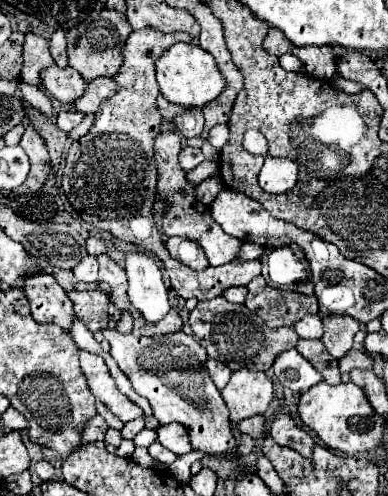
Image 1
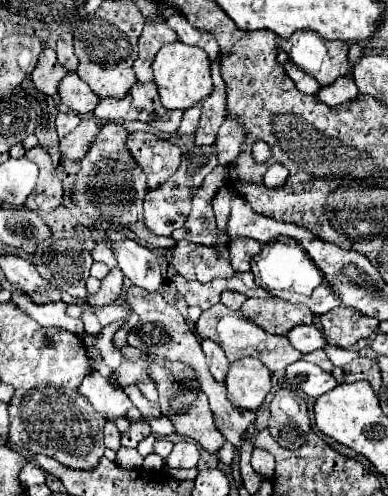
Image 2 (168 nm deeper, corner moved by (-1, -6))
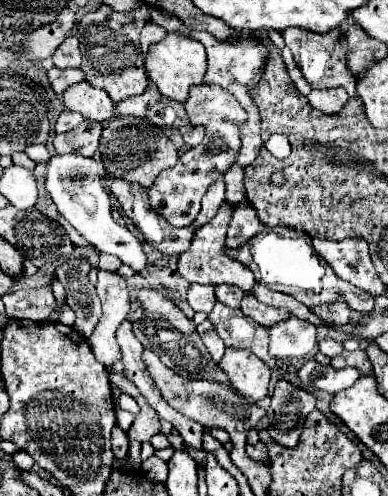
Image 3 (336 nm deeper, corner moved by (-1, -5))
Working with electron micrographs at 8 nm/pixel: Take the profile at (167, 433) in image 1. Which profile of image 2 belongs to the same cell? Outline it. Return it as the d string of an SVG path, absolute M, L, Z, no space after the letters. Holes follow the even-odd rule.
M191 441L175 443L171 455L165 459L167 467L171 467L171 469L197 467L197 461L199 461L199 449L197 449L197 445L191 443Z

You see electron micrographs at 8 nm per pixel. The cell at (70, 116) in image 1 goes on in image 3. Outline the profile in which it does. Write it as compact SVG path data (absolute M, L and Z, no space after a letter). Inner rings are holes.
M63 110L57 118L57 124L55 124L55 132L61 134L61 132L67 132L67 130L73 130L75 126L79 126L85 118L79 116L77 112L69 112L69 110Z

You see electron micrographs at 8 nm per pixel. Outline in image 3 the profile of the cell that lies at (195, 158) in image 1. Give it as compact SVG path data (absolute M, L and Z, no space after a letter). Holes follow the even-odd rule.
M199 84L189 92L185 110L193 118L191 124L203 124L207 134L203 142L195 148L189 148L173 168L163 170L157 176L157 182L153 182L153 186L147 190L153 210L159 216L163 216L171 226L177 228L189 226L195 220L195 216L201 210L201 198L207 192L209 184L215 182L215 178L221 172L227 172L229 166L235 162L239 150L239 124L245 122L247 118L247 112L227 90L207 84ZM163 188L165 188L165 202L163 202Z

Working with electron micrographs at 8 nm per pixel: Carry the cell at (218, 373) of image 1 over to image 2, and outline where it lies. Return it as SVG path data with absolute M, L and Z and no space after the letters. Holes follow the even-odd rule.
M203 339L201 345L203 345L203 353L205 353L205 357L207 357L207 365L209 365L209 369L211 369L211 375L213 375L215 379L219 379L219 381L225 381L229 361L227 361L227 357L223 355L223 349L221 349L217 343L213 343L211 339Z

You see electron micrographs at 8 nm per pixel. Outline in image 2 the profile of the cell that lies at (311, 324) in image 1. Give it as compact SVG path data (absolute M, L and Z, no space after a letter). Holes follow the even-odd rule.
M297 325L287 333L289 343L301 351L301 353L311 353L315 349L323 349L325 347L325 339L323 333L317 325Z

